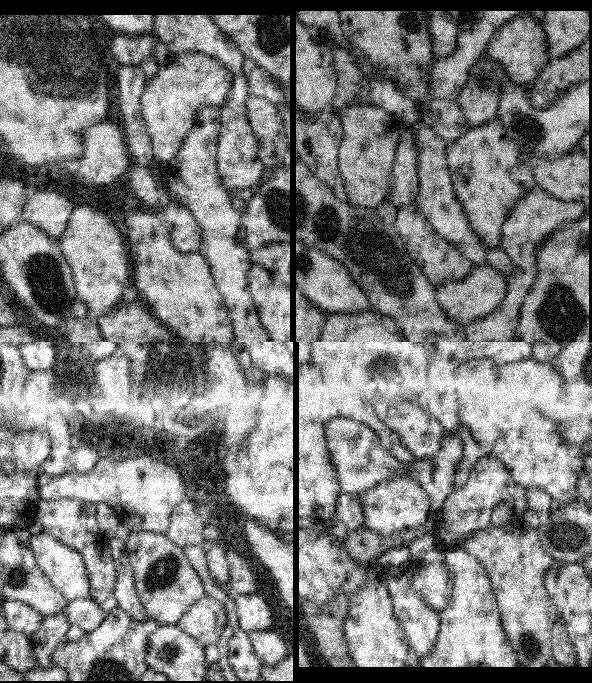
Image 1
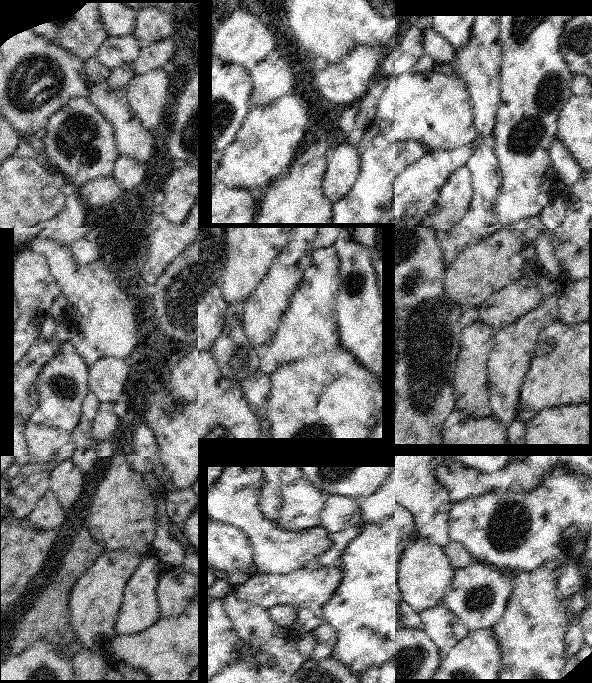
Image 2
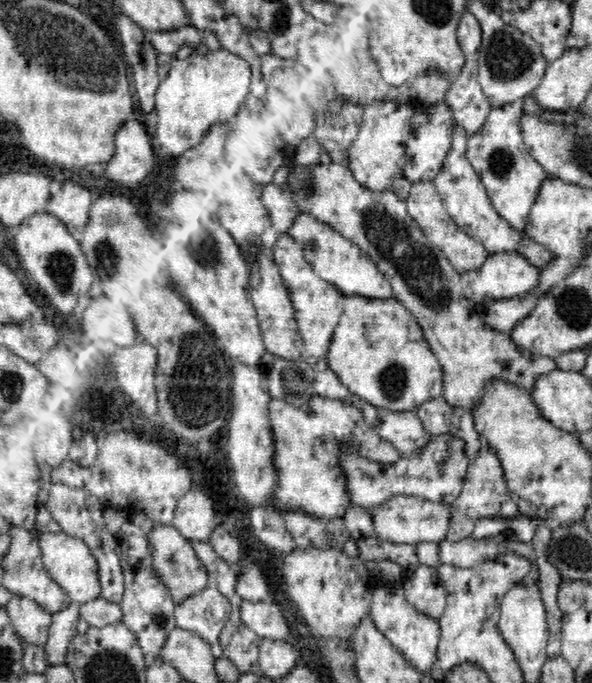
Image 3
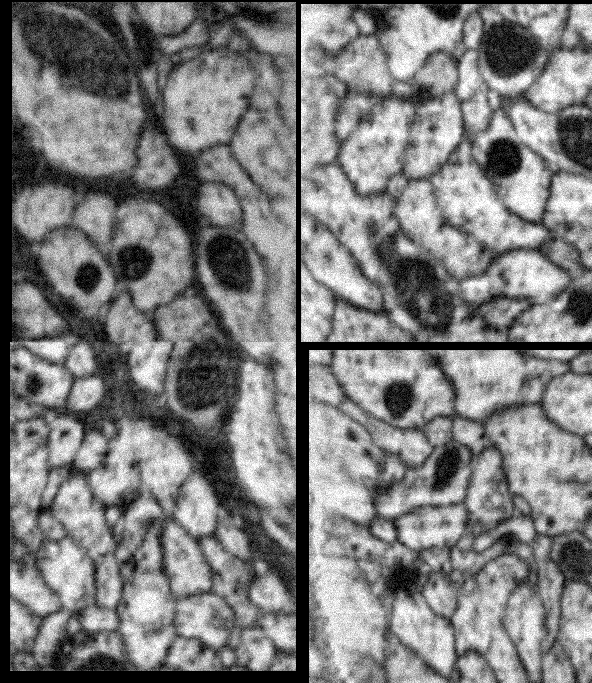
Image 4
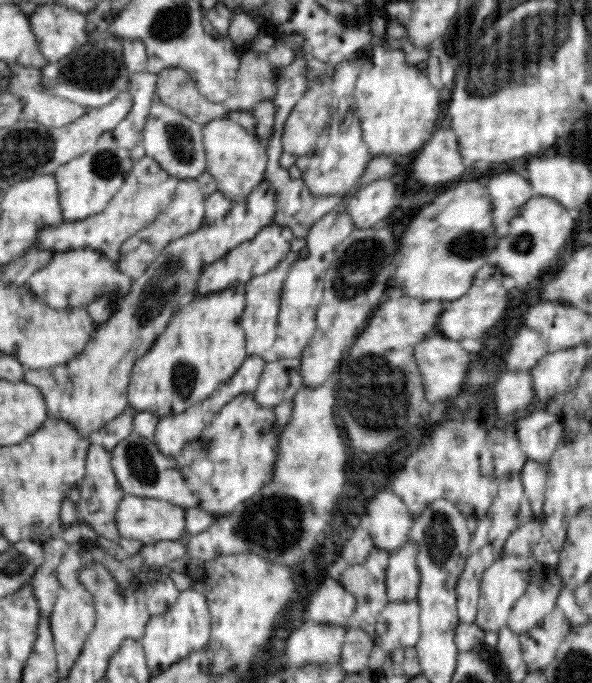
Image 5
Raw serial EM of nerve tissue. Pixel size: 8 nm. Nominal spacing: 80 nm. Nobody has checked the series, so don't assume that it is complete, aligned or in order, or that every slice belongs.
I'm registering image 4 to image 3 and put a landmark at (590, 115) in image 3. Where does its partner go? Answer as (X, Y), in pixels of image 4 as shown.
(589, 111)

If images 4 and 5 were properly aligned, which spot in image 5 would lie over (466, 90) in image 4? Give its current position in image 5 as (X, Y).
(143, 108)

